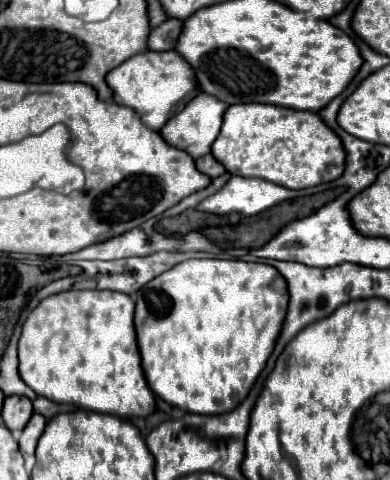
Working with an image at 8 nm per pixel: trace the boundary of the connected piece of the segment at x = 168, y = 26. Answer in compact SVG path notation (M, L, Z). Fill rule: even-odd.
M166 19L160 27L152 29L148 35L148 49L150 51L170 51L174 49L178 35L180 35L182 21L178 19Z

